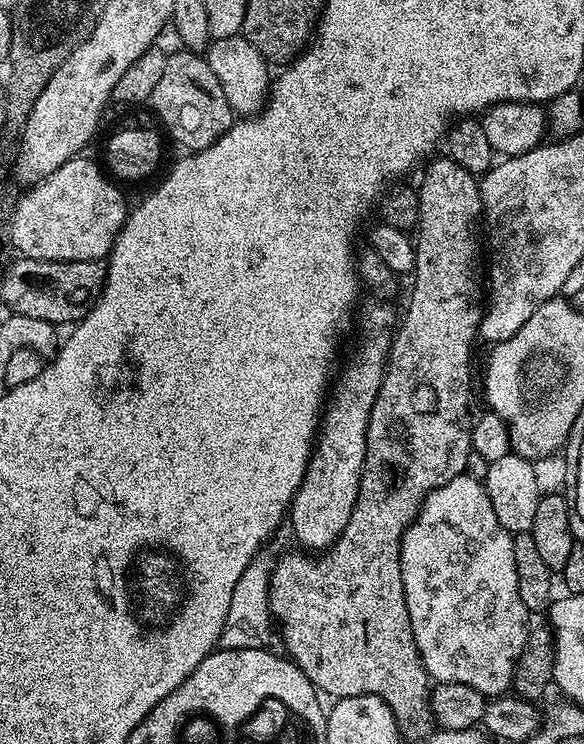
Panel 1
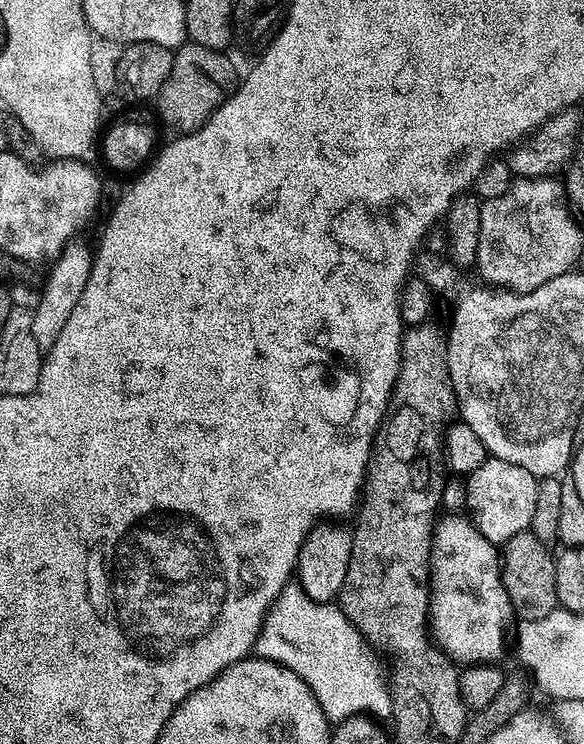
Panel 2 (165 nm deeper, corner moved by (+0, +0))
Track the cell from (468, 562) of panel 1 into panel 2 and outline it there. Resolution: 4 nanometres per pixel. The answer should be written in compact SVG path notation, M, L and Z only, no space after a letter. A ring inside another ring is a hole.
M448 516L444 520L443 517L434 529L430 565L430 628L440 639L439 647L461 665L496 662L504 652L504 635L507 632L509 635L514 613L502 586L500 558L497 545L485 539L471 519Z

